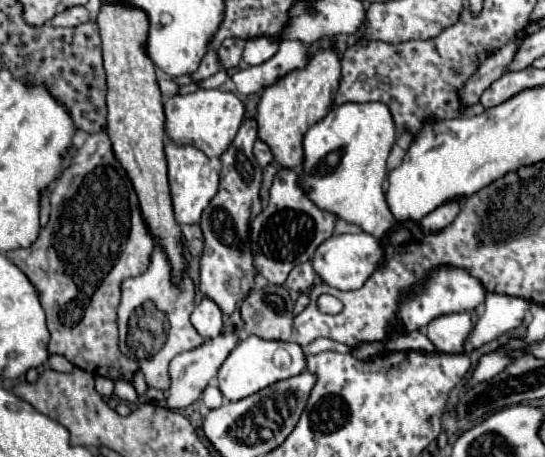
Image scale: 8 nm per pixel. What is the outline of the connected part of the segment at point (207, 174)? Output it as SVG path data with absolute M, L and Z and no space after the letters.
M167 141L165 157L167 157L167 167L169 167L169 187L171 187L175 219L181 225L197 223L201 219L203 209L211 203L213 195L217 195L219 173L211 169L209 157L193 145L179 145L179 143Z

